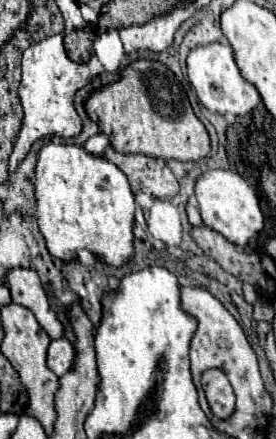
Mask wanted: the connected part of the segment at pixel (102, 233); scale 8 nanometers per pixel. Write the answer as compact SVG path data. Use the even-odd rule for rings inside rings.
M48 142L42 146L38 164L36 164L36 182L34 182L34 196L36 196L36 220L38 228L46 240L48 252L62 260L72 262L76 260L76 252L88 250L96 258L104 260L106 264L120 268L122 264L130 262L134 256L134 194L130 184L118 166L108 162L106 158L94 156L80 146L72 144L54 144Z

